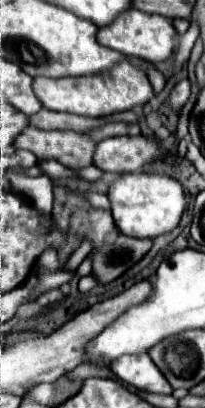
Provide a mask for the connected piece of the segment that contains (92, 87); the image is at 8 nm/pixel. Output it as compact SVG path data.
M132 63L116 65L100 77L66 77L66 79L34 79L34 93L40 103L50 111L66 111L84 117L110 117L114 113L130 111L134 107L144 107L154 99L154 89L142 69L136 69Z

